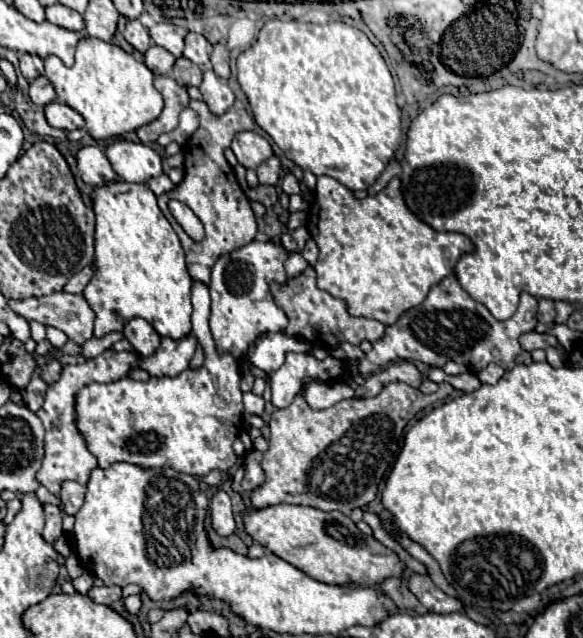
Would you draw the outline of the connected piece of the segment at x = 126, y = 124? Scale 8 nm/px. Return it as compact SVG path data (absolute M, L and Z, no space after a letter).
M81 40L73 68L67 68L55 56L47 56L43 76L53 84L57 100L83 116L93 140L111 140L137 132L141 126L155 122L163 110L163 98L153 86L153 72L111 42Z

